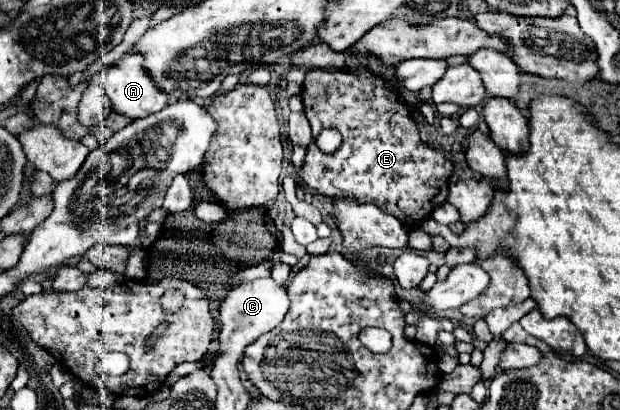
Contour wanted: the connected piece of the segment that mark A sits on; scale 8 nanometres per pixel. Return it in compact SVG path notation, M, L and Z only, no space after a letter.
M127 52L119 62L111 64L105 70L105 92L113 104L113 110L133 120L159 112L169 102L169 94L157 86L153 76L143 68L143 62L145 62L145 56L141 52Z

